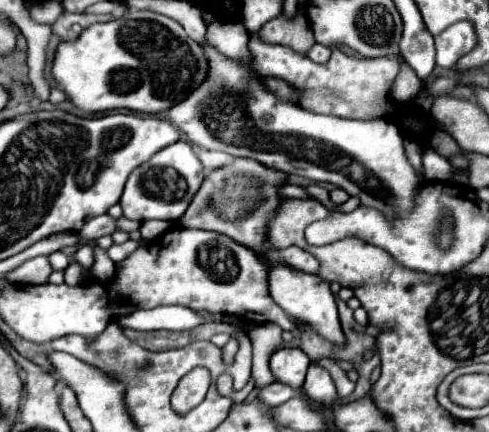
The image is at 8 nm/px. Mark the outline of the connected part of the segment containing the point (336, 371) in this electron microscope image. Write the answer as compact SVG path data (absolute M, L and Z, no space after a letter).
M323 358L323 360L317 360L317 362L329 370L329 374L331 374L331 378L333 378L335 386L337 386L337 394L339 394L341 398L345 398L345 396L349 396L349 394L353 392L355 384L353 384L353 382L347 378L345 370L343 370L343 368L341 368L341 366L339 366L335 360Z

